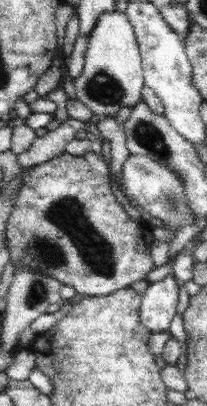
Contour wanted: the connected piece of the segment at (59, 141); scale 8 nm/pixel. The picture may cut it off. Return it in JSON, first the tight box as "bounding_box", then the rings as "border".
{"bounding_box":[17,118,88,170],"border":[[[68,118],[56,129],[46,132],[46,135],[36,137],[28,152],[17,156],[20,168],[24,170],[38,167],[50,159],[63,155],[66,145],[74,141],[76,133],[81,131],[88,132],[84,121]]]}

